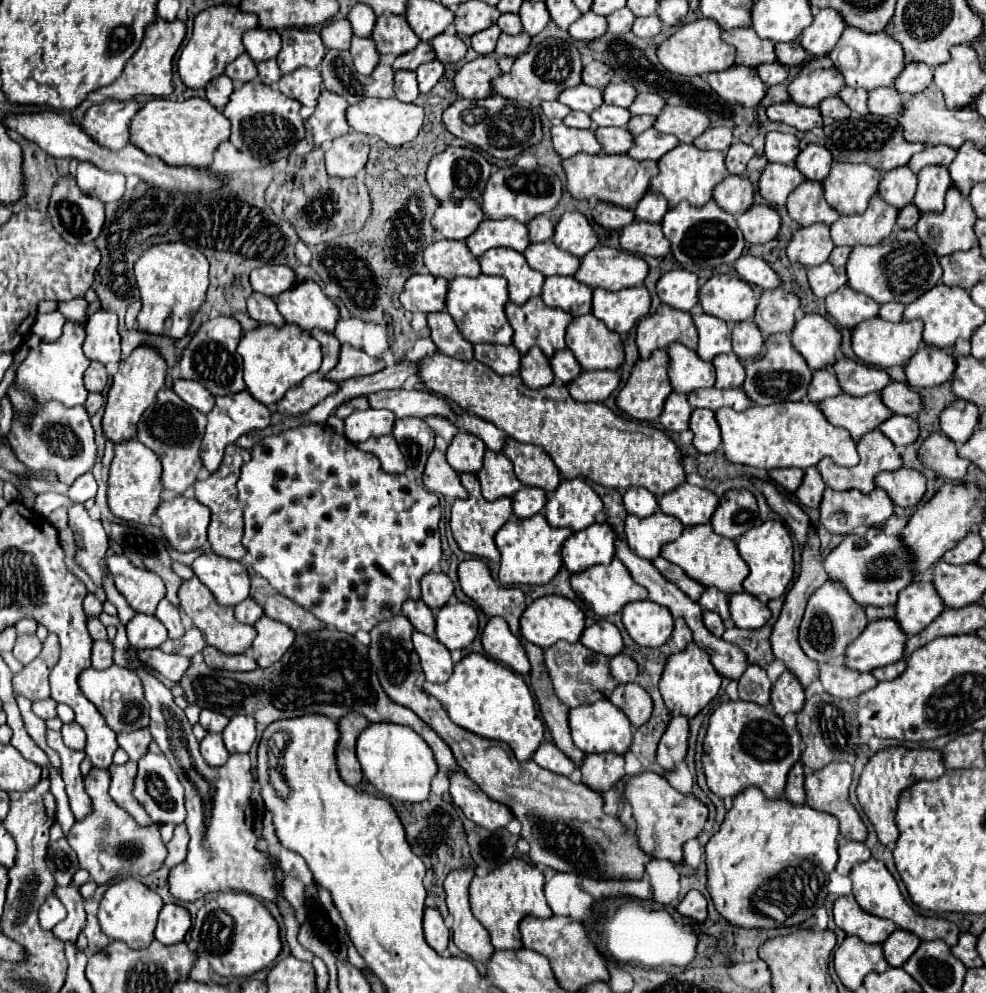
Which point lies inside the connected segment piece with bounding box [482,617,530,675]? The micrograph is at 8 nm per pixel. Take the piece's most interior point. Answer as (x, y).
(500, 644)

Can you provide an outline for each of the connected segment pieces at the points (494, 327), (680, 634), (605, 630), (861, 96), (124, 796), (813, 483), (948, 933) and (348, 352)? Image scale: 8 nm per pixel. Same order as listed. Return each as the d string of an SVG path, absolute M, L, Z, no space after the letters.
M480 275L476 279L456 277L450 283L448 297L446 297L446 311L452 315L460 333L470 343L512 345L512 327L508 325L508 319L504 313L504 305L510 301L506 285L508 281L504 281L504 277L490 277L490 275Z
M676 619L672 641L674 641L674 645L676 645L678 651L682 651L684 647L688 647L688 643L692 643L692 633L690 633L688 625L682 619Z
M598 621L598 623L590 625L590 627L586 627L580 641L588 649L592 649L596 653L604 653L608 657L618 655L622 651L622 647L624 647L620 629L610 621Z
M844 87L840 91L840 99L860 117L868 115L868 91L866 89L848 89Z
M128 761L124 765L110 765L108 767L112 783L110 783L110 795L114 797L114 801L126 809L140 825L150 825L152 819L148 817L148 813L142 809L142 805L136 803L136 799L132 797L132 781L136 775L136 763Z
M816 467L806 469L804 473L806 475L802 479L802 485L796 491L796 497L806 507L818 507L820 501L822 501L822 493L824 493L826 485L824 485L824 481L820 477L820 471Z
M870 859L866 863L858 863L854 865L852 873L850 873L850 881L852 881L852 893L858 901L858 905L870 913L870 915L876 915L876 917L884 917L884 919L890 919L894 921L900 929L906 929L914 935L918 935L922 941L930 941L930 939L944 939L950 947L956 945L958 941L958 927L948 921L948 919L942 919L942 917L924 917L924 915L918 915L908 903L906 899L902 897L900 889L898 889L898 883L896 879L890 875L890 871L886 869L886 865L878 859Z
M342 345L340 349L340 361L338 365L326 375L330 381L346 381L350 377L360 377L360 375L372 375L384 369L384 361L378 357L370 357L360 349L352 349L352 345Z

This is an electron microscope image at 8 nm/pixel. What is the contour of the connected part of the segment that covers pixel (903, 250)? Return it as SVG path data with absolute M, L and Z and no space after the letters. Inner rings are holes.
M898 229L880 245L858 245L846 263L848 285L858 293L872 297L876 303L912 303L940 281L940 261L936 253L926 247L914 229Z

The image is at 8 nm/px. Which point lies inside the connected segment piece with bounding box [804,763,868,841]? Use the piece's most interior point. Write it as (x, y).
(827, 790)

